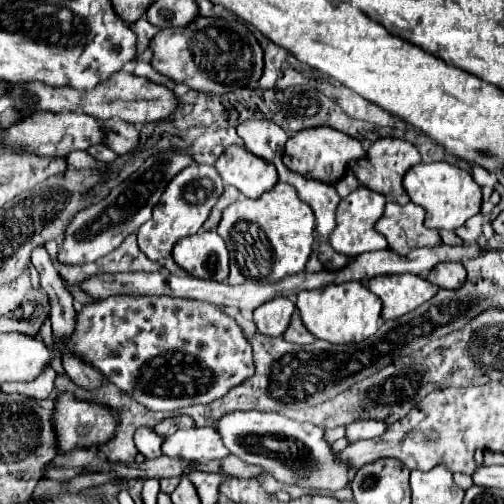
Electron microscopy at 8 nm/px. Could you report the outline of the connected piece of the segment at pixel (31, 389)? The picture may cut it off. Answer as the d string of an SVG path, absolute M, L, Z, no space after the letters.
M47 366L35 380L29 380L29 382L5 382L1 386L1 392L5 394L23 394L23 396L29 396L29 398L35 398L35 400L45 400L45 398L51 398L53 394L53 382L55 382L55 370L51 366Z

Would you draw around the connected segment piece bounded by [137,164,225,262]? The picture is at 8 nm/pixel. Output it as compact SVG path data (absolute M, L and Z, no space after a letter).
M191 164L191 166L183 168L167 184L167 188L163 192L163 198L157 202L157 206L153 210L151 222L145 222L137 230L139 248L153 262L159 262L159 260L171 256L171 250L173 250L173 246L175 246L177 240L199 232L199 228L207 220L211 208L217 204L219 196L223 194L223 190L225 190L225 184L219 178L215 166L209 166L209 164Z

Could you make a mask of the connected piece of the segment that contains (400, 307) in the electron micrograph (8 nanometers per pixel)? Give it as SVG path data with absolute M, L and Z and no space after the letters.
M393 274L393 276L375 276L369 280L369 290L383 300L383 320L395 320L423 302L431 300L439 286L423 280L415 274Z

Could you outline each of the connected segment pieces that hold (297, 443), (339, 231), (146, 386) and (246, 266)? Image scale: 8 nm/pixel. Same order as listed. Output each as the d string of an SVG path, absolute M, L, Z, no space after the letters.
M229 412L217 420L215 428L231 454L247 464L263 466L279 482L321 490L339 490L349 484L347 472L351 468L331 452L319 426L297 422L277 412Z
M359 186L355 192L351 192L345 200L339 202L339 210L337 210L337 228L331 234L331 246L347 256L357 256L363 252L373 252L373 250L385 250L387 248L387 240L381 232L375 230L377 220L383 216L387 198L379 192L373 192L365 186Z
M107 298L85 304L77 314L75 334L67 346L81 358L87 358L115 386L129 392L149 410L175 410L191 404L209 404L223 398L233 386L245 382L255 372L251 344L233 318L217 306L181 298Z
M277 182L273 190L263 198L251 202L241 198L223 210L223 218L217 226L219 236L225 240L231 256L229 284L255 284L255 282L279 282L285 276L305 270L305 264L313 248L313 210L301 202L295 186Z

